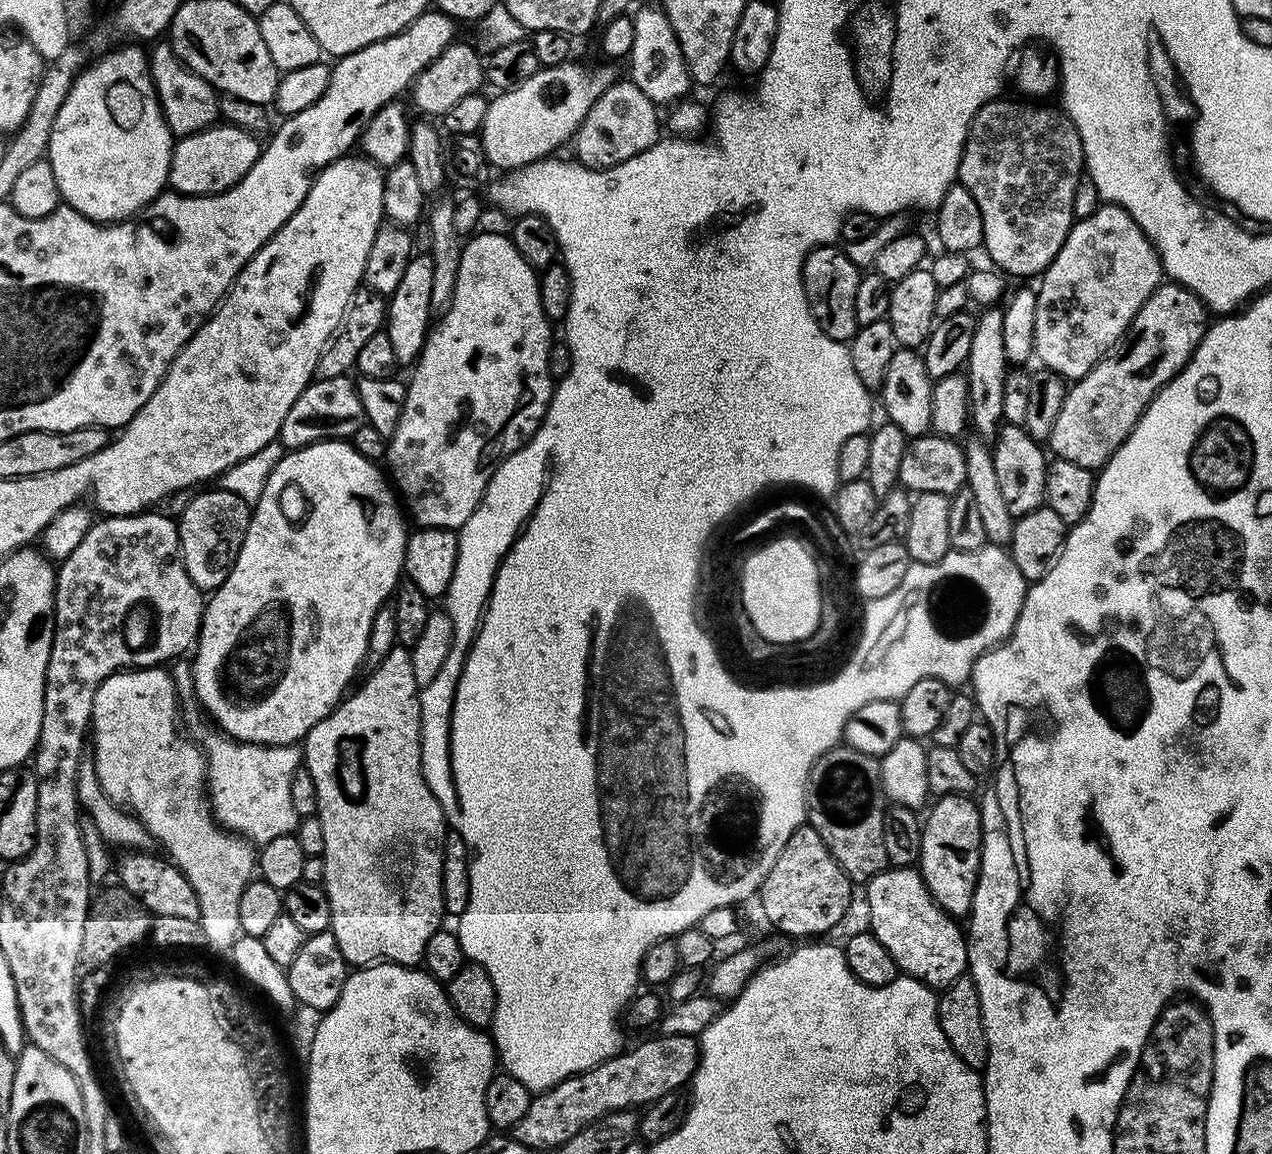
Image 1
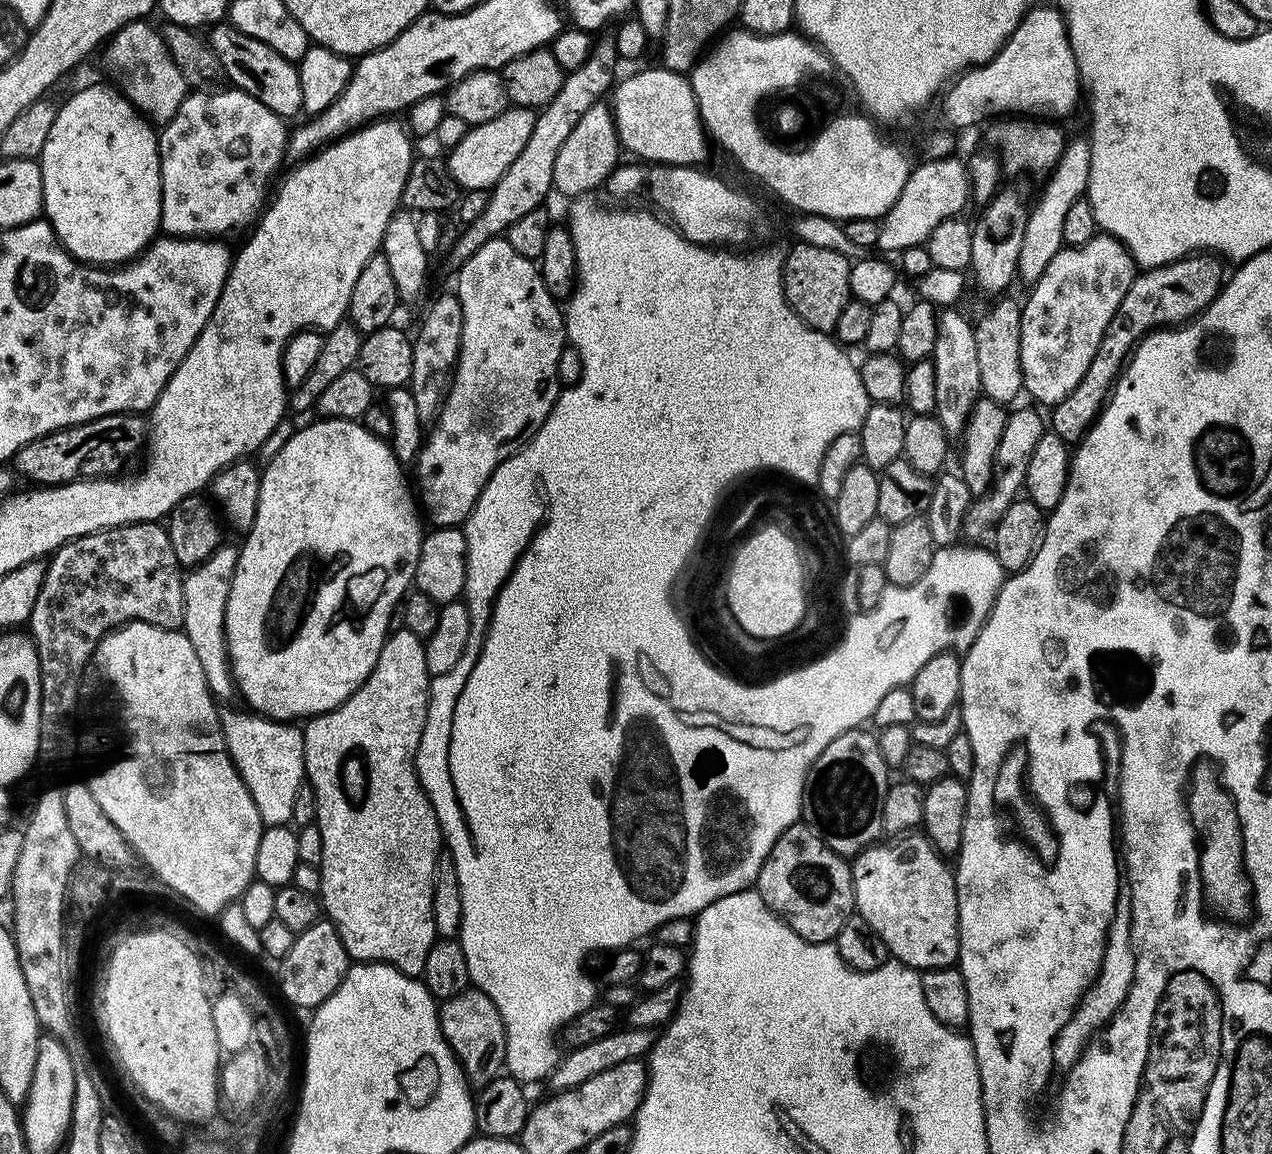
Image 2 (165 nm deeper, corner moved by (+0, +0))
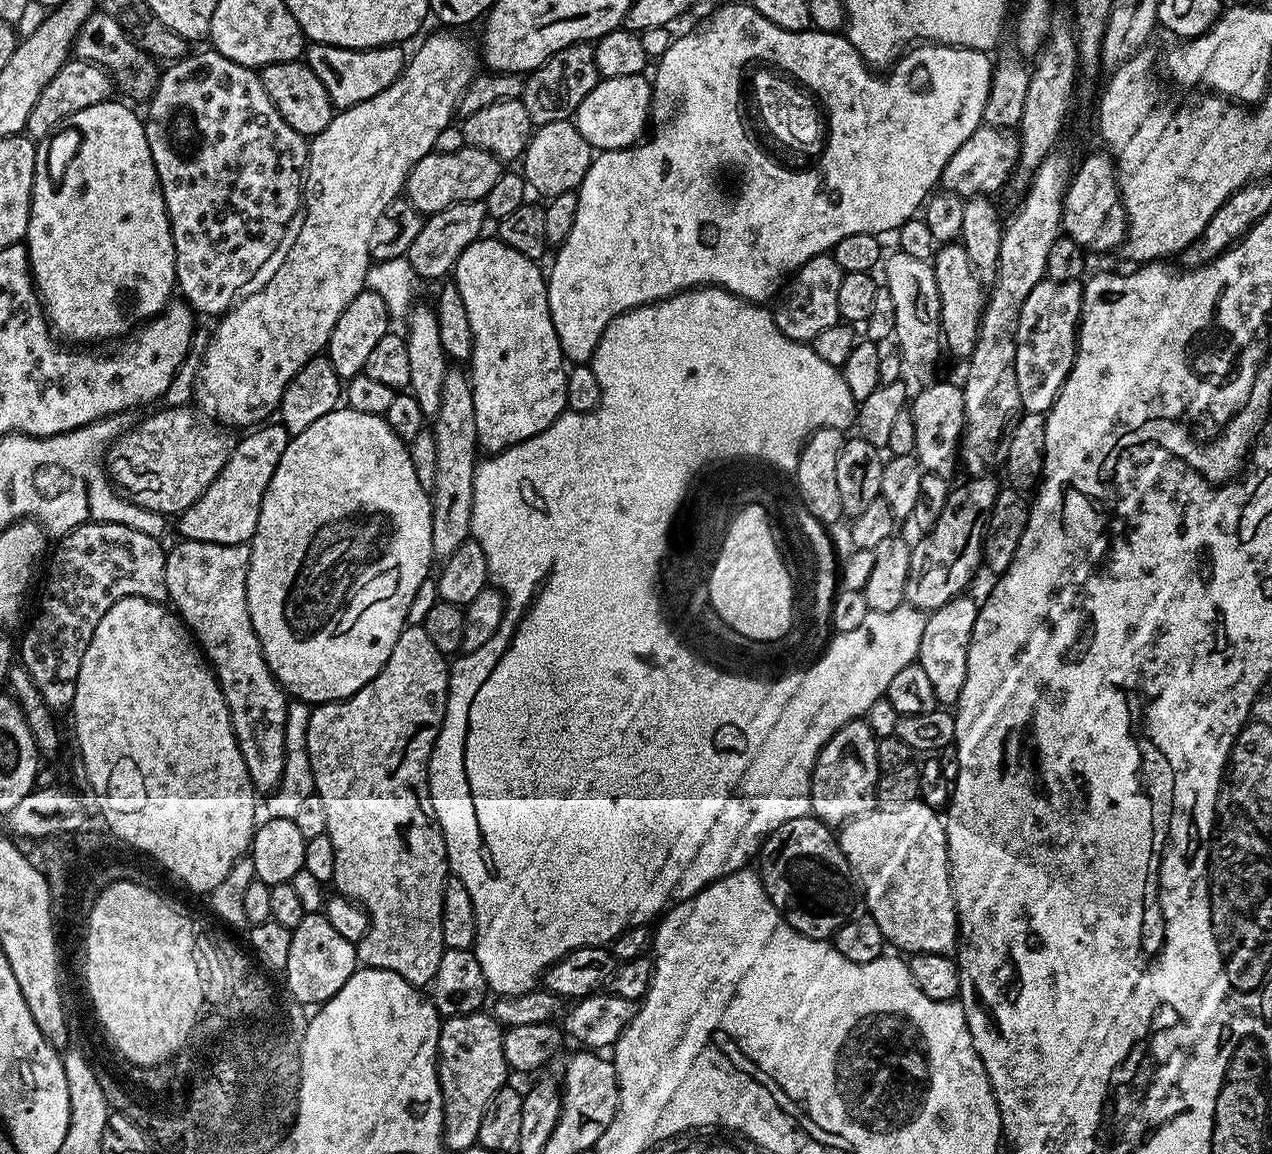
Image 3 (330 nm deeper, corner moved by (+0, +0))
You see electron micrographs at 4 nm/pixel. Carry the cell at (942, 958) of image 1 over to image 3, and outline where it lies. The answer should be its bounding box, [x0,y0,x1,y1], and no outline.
[838,798,958,956]

